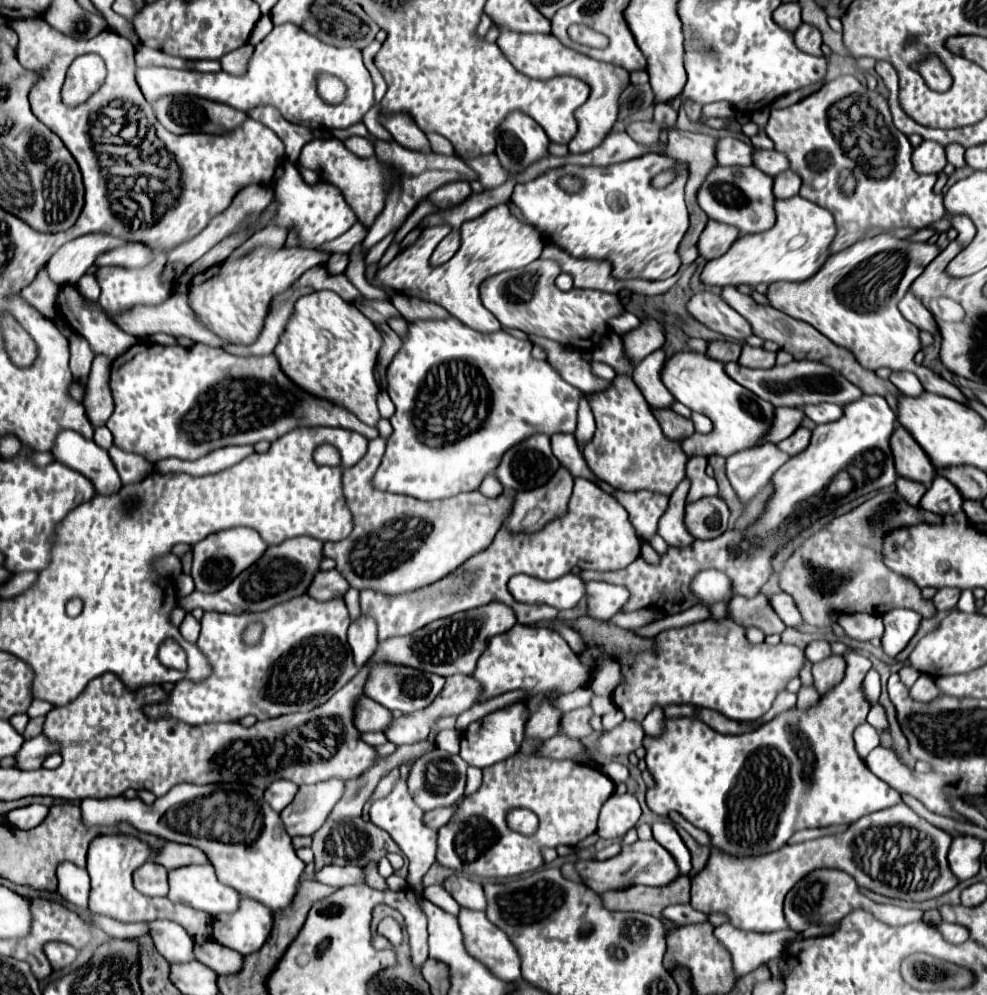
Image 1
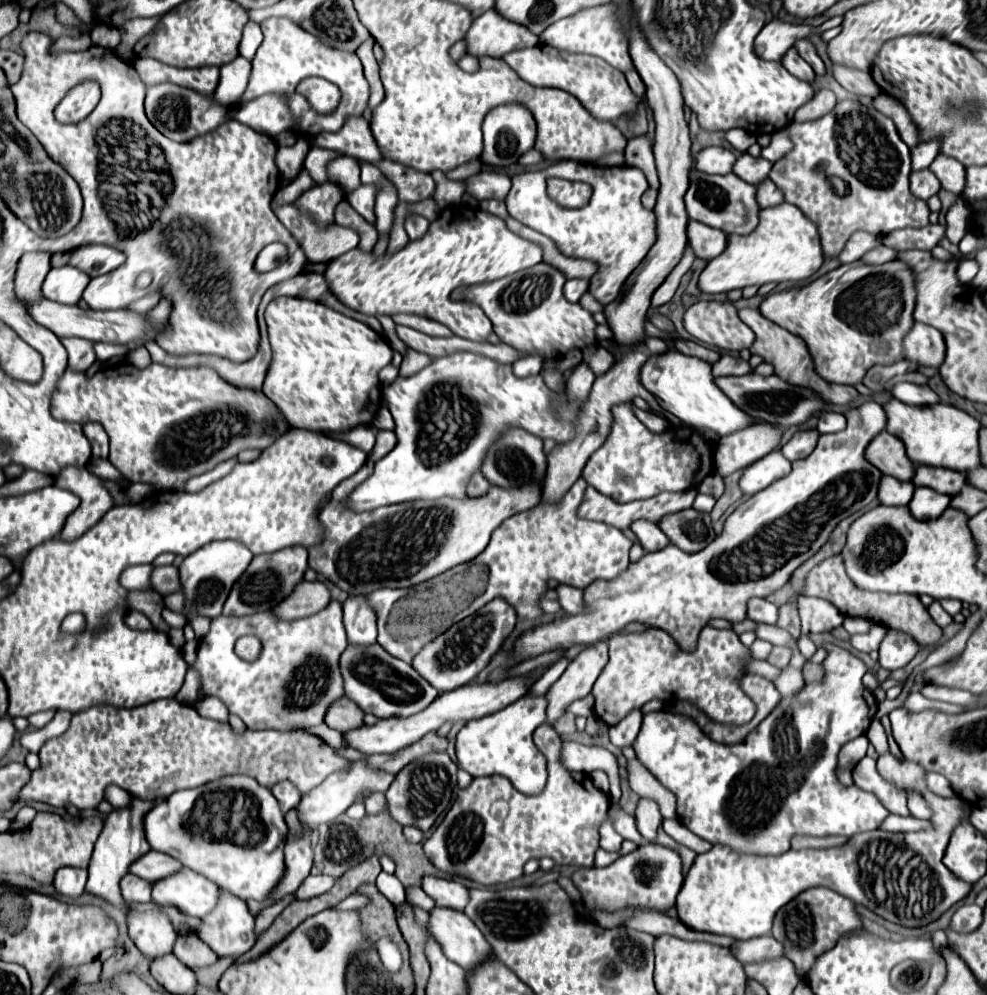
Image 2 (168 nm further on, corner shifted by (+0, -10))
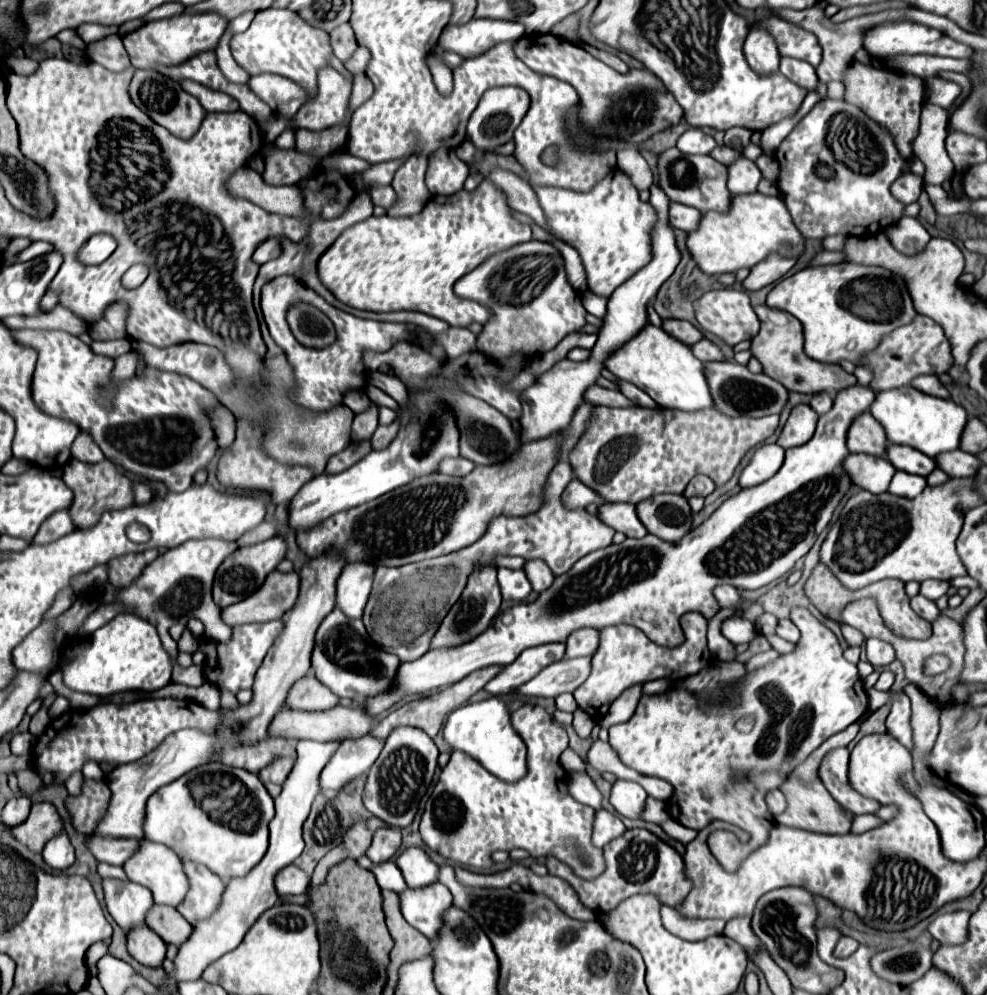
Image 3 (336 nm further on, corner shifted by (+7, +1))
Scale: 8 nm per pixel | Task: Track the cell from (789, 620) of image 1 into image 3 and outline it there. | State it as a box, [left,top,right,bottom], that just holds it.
[713,586,743,608]

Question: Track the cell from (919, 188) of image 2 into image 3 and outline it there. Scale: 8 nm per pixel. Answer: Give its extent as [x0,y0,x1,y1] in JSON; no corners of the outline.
[891,172,923,204]

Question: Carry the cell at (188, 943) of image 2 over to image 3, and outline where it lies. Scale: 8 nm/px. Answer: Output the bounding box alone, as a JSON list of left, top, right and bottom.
[145,904,193,946]

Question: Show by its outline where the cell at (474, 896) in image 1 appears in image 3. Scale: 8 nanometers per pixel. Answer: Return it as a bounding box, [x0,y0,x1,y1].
[395,848,437,888]

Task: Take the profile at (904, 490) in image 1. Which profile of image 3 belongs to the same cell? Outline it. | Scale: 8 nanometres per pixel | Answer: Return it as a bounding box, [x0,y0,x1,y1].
[843,454,893,494]

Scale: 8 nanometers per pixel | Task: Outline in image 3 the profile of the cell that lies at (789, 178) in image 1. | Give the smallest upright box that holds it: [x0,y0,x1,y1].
[727,156,761,194]

